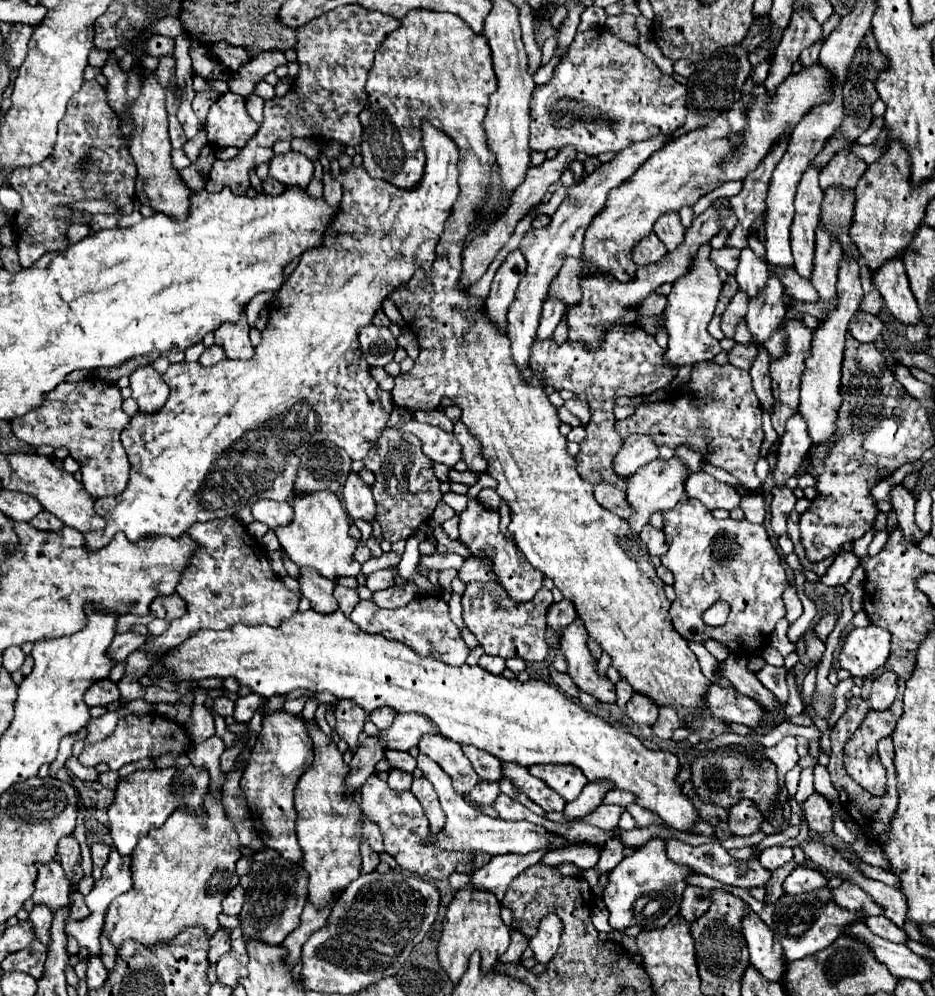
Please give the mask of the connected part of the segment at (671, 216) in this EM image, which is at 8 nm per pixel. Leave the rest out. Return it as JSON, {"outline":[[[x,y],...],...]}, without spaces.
{"outline":[[[676,212],[662,214],[653,226],[653,232],[665,243],[668,252],[676,250],[680,242],[684,242],[684,226]]]}

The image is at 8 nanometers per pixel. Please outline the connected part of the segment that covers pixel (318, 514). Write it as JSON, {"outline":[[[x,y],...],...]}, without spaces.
{"outline":[[[316,490],[310,494],[292,494],[294,518],[286,526],[278,526],[274,532],[280,540],[280,546],[286,550],[290,560],[296,562],[298,568],[314,568],[324,578],[336,580],[338,576],[352,576],[360,572],[360,564],[354,558],[354,550],[358,540],[348,534],[350,516],[344,510],[340,498],[330,490]]]}

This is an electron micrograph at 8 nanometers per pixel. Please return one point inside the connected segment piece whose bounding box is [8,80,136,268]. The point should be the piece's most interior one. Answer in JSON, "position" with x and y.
{"position":[90,161]}

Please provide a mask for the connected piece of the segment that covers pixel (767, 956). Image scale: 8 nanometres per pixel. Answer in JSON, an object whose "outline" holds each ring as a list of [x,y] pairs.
{"outline":[[[750,908],[742,918],[742,930],[750,950],[750,964],[768,980],[778,980],[782,976],[782,946],[776,942],[774,932]]]}

